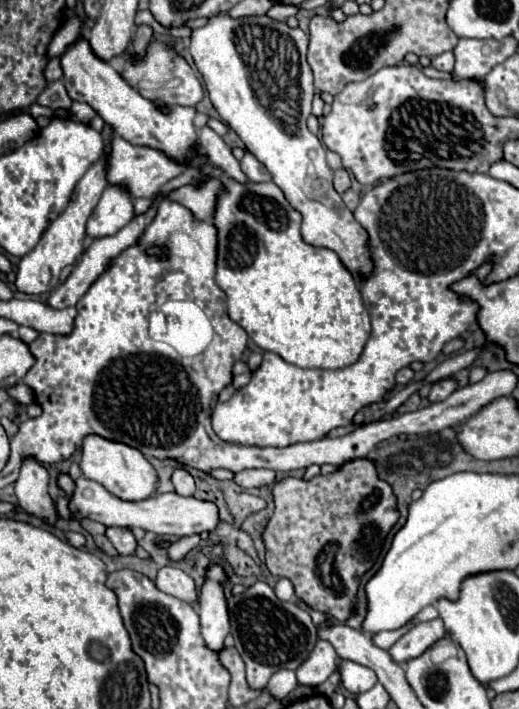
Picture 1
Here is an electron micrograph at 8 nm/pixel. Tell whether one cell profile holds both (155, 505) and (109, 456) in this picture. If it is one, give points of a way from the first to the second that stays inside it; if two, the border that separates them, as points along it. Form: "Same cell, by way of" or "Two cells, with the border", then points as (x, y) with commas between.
Two cells, with the border (83, 475), (90, 480), (99, 482), (108, 492), (122, 500), (145, 500), (155, 493)

